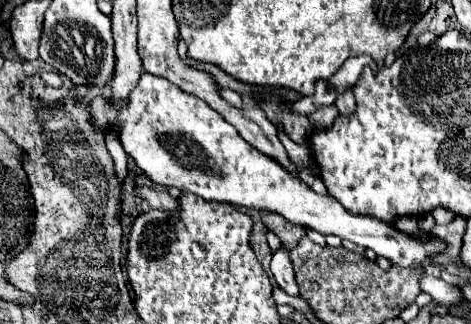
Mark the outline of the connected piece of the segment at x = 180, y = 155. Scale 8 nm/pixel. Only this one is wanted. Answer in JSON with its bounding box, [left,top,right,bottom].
[90,71,444,269]

